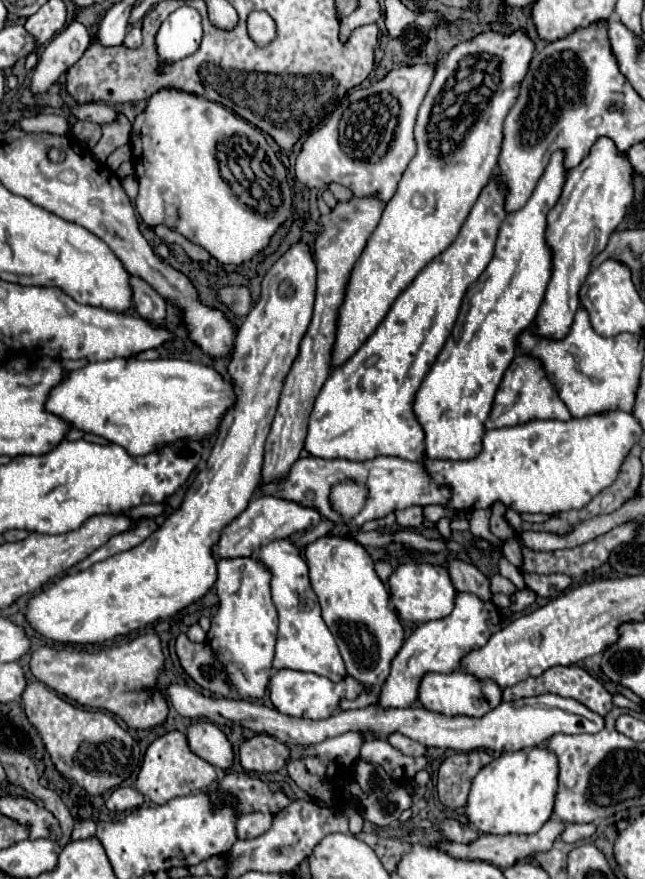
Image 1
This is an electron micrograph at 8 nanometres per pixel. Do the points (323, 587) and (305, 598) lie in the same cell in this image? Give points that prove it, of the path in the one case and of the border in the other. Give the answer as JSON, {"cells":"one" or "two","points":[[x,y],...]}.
{"cells":"two","points":[[302,555],[308,566],[310,585],[318,596],[318,601],[321,605],[322,617],[335,637],[346,667]]}

